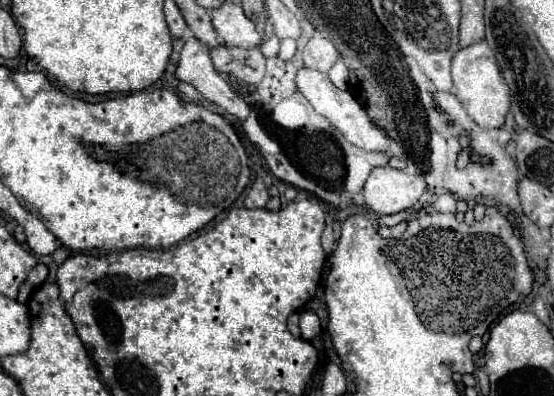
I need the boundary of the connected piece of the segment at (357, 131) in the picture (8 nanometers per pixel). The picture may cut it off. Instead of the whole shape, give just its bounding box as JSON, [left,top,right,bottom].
[296,66,388,150]

